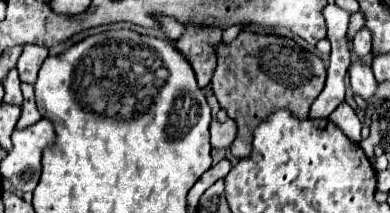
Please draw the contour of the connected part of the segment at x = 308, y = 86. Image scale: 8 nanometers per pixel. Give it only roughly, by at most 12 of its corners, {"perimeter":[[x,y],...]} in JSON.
{"perimeter":[[244,29],[218,43],[210,83],[238,125],[254,129],[276,109],[308,119],[324,61],[286,37]]}

